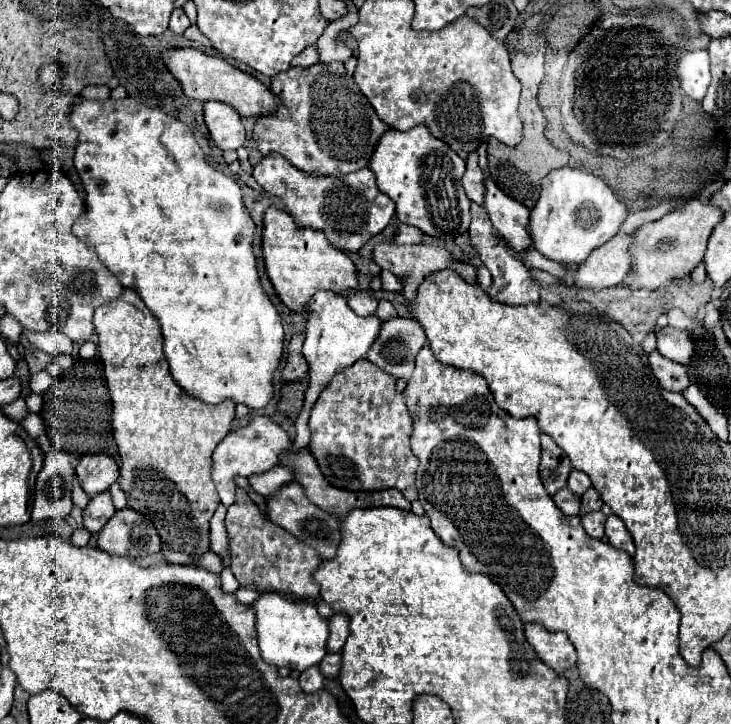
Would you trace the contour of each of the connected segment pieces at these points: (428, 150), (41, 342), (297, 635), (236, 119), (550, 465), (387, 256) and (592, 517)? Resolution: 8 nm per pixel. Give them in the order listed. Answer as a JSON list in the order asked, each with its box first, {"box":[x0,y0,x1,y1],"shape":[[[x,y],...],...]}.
[{"box":[368,126,470,238],"shape":[[[416,126],[404,134],[386,130],[368,162],[380,192],[396,202],[396,216],[402,224],[416,226],[428,236],[456,238],[470,226],[470,200],[462,188],[464,160],[446,144],[430,134],[426,126]]]},{"box":[22,328,72,354],"shape":[[[28,328],[22,330],[32,346],[44,350],[48,354],[72,354],[72,340],[60,332],[32,332]]]},{"box":[254,594,328,670],"shape":[[[262,594],[254,604],[256,614],[256,632],[262,658],[276,668],[306,670],[316,666],[326,656],[326,638],[328,638],[328,620],[320,618],[312,602],[288,600],[280,594]]]},{"box":[204,100,246,150],"shape":[[[210,100],[204,104],[204,120],[210,130],[212,142],[222,150],[238,150],[244,140],[246,132],[242,126],[240,116],[224,102]]]},{"box":[540,434,572,496],"shape":[[[542,434],[542,462],[540,462],[540,478],[550,496],[554,496],[558,490],[562,490],[568,482],[568,476],[572,472],[570,458],[564,454],[564,450],[548,436]]]},{"box":[374,244,476,302],"shape":[[[378,244],[374,248],[374,262],[384,268],[384,270],[390,270],[400,282],[402,282],[402,296],[408,300],[408,302],[414,302],[416,300],[416,294],[418,294],[418,288],[420,284],[424,282],[426,274],[430,272],[438,272],[442,268],[450,268],[454,272],[458,272],[466,282],[470,284],[476,284],[476,268],[468,262],[460,262],[456,260],[446,248],[440,248],[440,246],[428,246],[428,244],[418,244],[418,246],[400,246],[400,244]]]},{"box":[582,512,606,538],"shape":[[[590,512],[582,516],[582,526],[592,538],[604,538],[604,522],[606,516],[602,512]]]}]

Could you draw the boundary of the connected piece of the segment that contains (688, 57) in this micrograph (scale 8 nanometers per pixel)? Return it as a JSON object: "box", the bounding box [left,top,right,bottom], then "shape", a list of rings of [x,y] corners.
{"box":[678,50,710,102],"shape":[[[686,50],[678,60],[678,76],[682,90],[694,100],[702,102],[710,86],[710,58],[706,50]]]}

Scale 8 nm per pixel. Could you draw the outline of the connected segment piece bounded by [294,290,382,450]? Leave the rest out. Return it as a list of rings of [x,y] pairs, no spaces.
[[[316,292],[312,296],[312,302],[308,304],[308,324],[306,324],[306,340],[304,340],[304,348],[302,354],[306,358],[306,362],[310,364],[310,386],[306,390],[306,400],[304,400],[304,408],[296,420],[296,440],[294,440],[294,450],[300,450],[304,446],[308,446],[310,442],[310,432],[308,432],[308,416],[310,416],[310,408],[316,402],[320,388],[324,388],[328,384],[328,380],[340,370],[340,368],[348,368],[352,366],[356,360],[366,358],[368,350],[372,348],[372,342],[378,338],[380,334],[380,326],[382,320],[378,316],[356,316],[356,312],[348,306],[348,302],[342,296],[336,296],[332,292]]]

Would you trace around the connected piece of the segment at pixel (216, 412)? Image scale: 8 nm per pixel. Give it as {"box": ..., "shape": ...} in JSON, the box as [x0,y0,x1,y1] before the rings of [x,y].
{"box":[94,288,236,564],"shape":[[[122,288],[118,298],[98,306],[94,310],[94,328],[112,398],[112,432],[122,458],[118,482],[128,496],[128,506],[142,512],[156,524],[164,542],[162,554],[166,560],[172,564],[190,564],[208,552],[208,524],[220,502],[210,478],[212,452],[220,438],[230,432],[232,420],[236,418],[236,404],[232,400],[224,400],[212,406],[186,394],[176,384],[162,350],[160,326],[136,290]]]}

